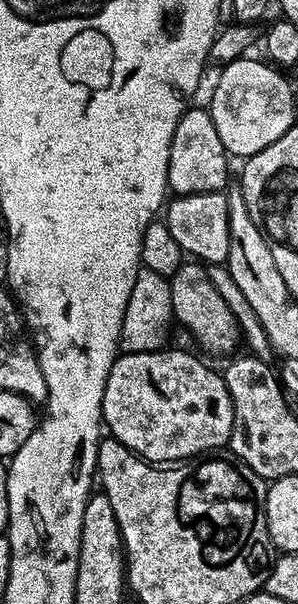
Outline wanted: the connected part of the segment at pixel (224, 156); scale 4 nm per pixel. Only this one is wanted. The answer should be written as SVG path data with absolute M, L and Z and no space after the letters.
M189 107L180 117L178 127L174 127L174 139L168 152L168 187L173 194L186 193L218 193L229 184L228 181L229 153L222 147L222 139L218 139L218 127L214 127L214 119L207 108Z

